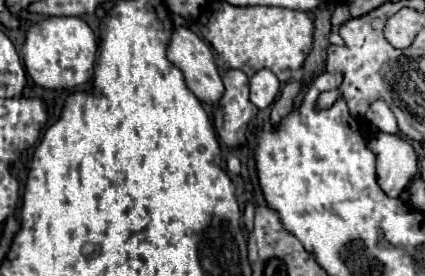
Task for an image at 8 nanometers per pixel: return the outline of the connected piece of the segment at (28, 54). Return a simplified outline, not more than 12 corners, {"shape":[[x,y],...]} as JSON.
{"shape":[[85,20],[27,28],[20,53],[37,86],[93,78],[97,40]]}

